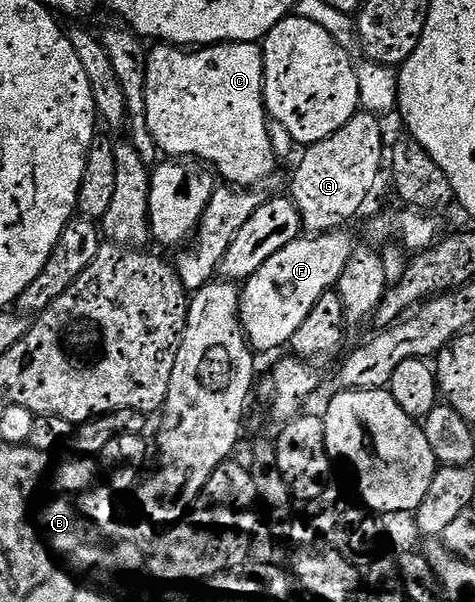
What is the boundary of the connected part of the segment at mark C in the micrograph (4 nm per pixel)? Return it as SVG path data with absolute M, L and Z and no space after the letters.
M222 42L219 46L205 46L203 48L181 48L179 46L174 46L171 44L156 44L147 51L148 53L148 71L146 72L146 84L145 84L145 94L146 94L146 110L148 112L148 120L150 126L150 132L153 133L153 138L156 141L159 149L163 151L166 155L171 156L176 160L186 160L182 158L201 158L204 162L209 162L210 165L216 166L216 170L225 178L223 180L225 183L231 184L236 188L256 188L259 187L259 182L264 182L272 173L276 170L276 150L272 147L272 134L268 131L268 126L270 127L270 115L264 104L264 48L260 42Z

